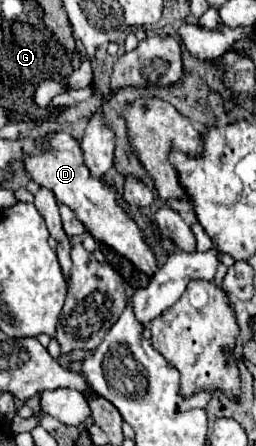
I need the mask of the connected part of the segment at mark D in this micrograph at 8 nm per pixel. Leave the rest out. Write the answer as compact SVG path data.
M62 131L50 135L50 151L44 151L40 155L24 155L24 167L30 179L34 179L42 187L48 187L56 195L58 203L64 203L74 211L74 215L84 223L86 231L96 241L102 241L122 257L130 259L148 277L156 273L160 263L152 247L146 243L142 229L126 213L126 209L120 207L116 199L116 189L108 185L104 179L92 177L90 169L84 163L84 153L72 135Z

